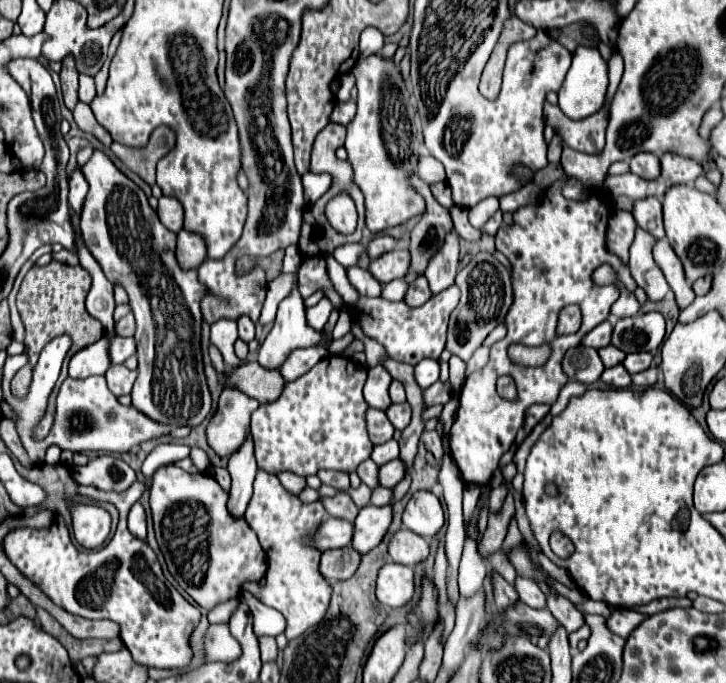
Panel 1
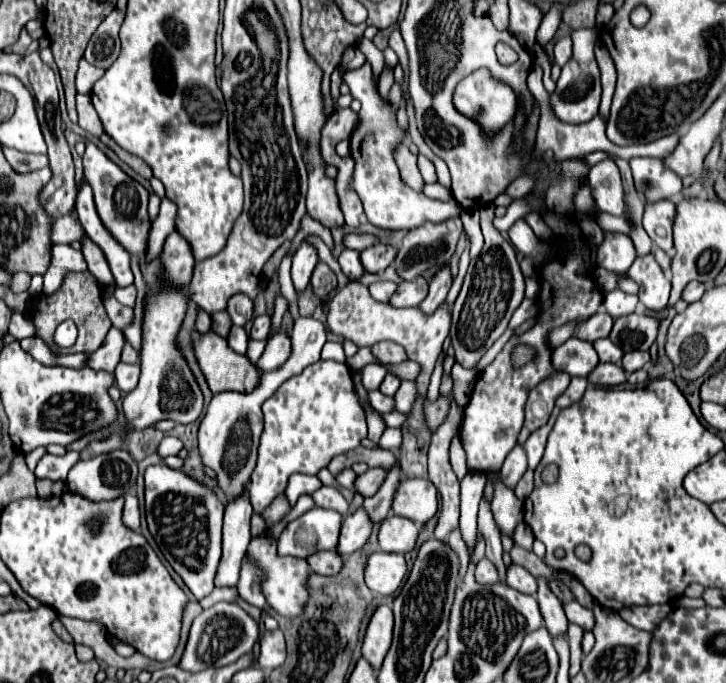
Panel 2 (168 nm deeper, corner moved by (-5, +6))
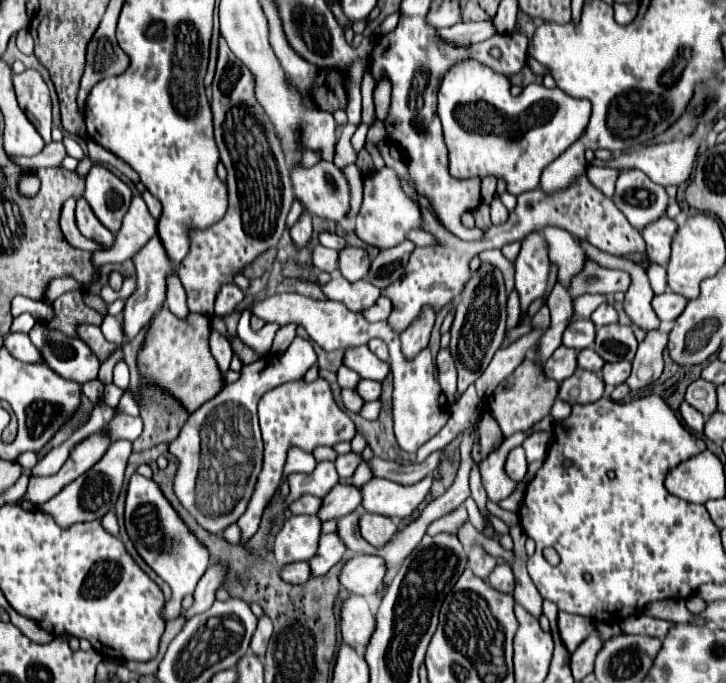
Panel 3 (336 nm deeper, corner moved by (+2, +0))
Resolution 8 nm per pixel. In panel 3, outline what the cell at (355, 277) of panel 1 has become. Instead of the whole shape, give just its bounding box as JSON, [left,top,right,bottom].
[311,245,337,273]

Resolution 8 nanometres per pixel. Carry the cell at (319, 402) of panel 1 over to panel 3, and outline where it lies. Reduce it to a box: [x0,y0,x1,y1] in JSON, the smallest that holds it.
[237,379,355,547]

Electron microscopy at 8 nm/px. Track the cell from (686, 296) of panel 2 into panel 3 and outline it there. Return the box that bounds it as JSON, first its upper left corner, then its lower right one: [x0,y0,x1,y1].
[651,291,687,321]

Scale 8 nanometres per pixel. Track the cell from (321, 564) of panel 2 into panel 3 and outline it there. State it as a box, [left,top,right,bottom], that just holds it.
[279,563,309,583]

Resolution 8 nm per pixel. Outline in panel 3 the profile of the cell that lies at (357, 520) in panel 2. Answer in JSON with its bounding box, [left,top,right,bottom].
[309,533,345,577]

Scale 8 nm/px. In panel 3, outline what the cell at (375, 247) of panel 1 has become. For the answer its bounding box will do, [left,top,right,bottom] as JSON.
[319,231,347,251]

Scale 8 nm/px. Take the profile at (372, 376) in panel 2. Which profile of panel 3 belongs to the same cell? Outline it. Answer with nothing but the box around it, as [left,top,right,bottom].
[337,365,359,389]

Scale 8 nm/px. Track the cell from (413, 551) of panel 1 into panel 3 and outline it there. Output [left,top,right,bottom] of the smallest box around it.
[359,511,397,547]

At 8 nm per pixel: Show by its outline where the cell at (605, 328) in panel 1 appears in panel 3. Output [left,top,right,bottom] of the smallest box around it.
[563,319,595,351]

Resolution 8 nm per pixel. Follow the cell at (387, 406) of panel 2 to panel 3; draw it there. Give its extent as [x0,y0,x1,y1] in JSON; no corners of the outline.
[341,389,363,413]

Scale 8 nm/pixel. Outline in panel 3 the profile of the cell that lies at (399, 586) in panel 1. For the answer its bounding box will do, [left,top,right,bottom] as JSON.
[339,554,385,595]

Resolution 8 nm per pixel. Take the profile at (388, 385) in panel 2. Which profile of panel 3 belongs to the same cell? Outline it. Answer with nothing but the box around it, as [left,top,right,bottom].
[355,379,381,401]

